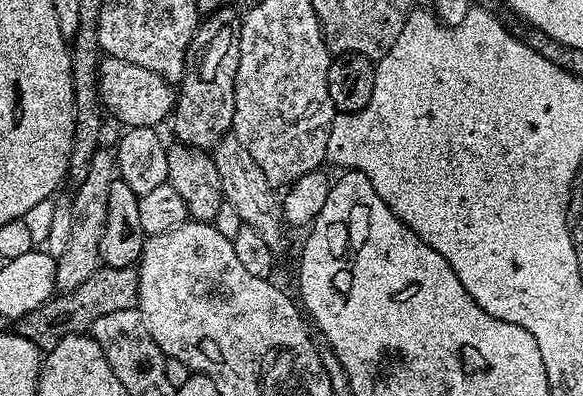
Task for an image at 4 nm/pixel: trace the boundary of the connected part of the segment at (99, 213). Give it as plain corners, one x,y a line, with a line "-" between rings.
100,149
93,153
93,161
89,161
89,173
85,181
74,188
75,200
70,200
71,228
69,229
69,245
65,245
65,253
57,257
56,292
62,293
77,289
77,285
89,281
93,273
101,265
101,233
105,233
105,217
109,213
109,185
117,178
114,150

